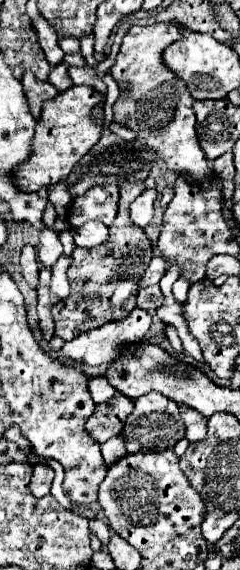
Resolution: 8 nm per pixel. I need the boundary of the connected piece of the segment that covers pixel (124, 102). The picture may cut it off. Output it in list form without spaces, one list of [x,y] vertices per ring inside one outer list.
[[[154,24],[154,26],[132,26],[126,32],[126,36],[122,40],[122,46],[120,46],[120,52],[116,56],[116,62],[110,68],[110,76],[116,82],[126,84],[126,88],[122,90],[120,98],[114,104],[114,122],[118,122],[120,126],[126,126],[132,132],[136,132],[158,156],[162,156],[162,160],[168,164],[168,168],[172,172],[184,174],[192,186],[200,186],[202,190],[212,190],[214,170],[210,168],[210,162],[204,158],[204,152],[198,144],[196,116],[194,116],[194,110],[192,110],[194,98],[190,96],[186,84],[172,70],[168,70],[162,62],[164,48],[182,36],[180,30],[182,28],[178,24]]]

